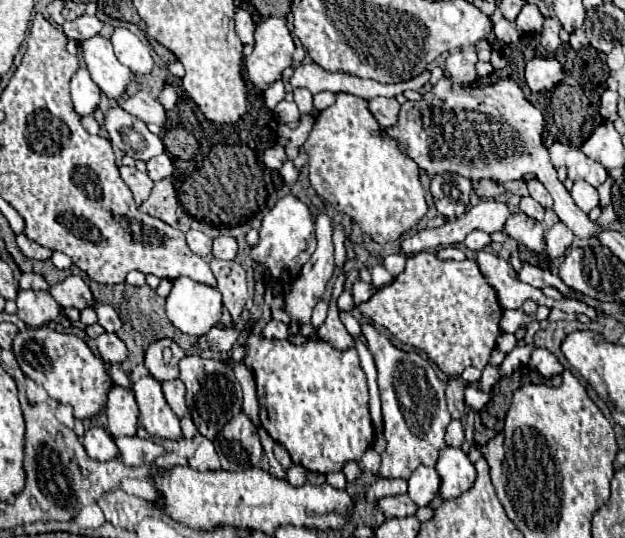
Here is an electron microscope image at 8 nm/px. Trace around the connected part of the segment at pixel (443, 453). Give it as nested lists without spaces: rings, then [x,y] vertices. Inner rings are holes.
[[[441,449],[435,471],[441,479],[439,497],[445,501],[459,497],[475,483],[475,467],[461,449]]]

